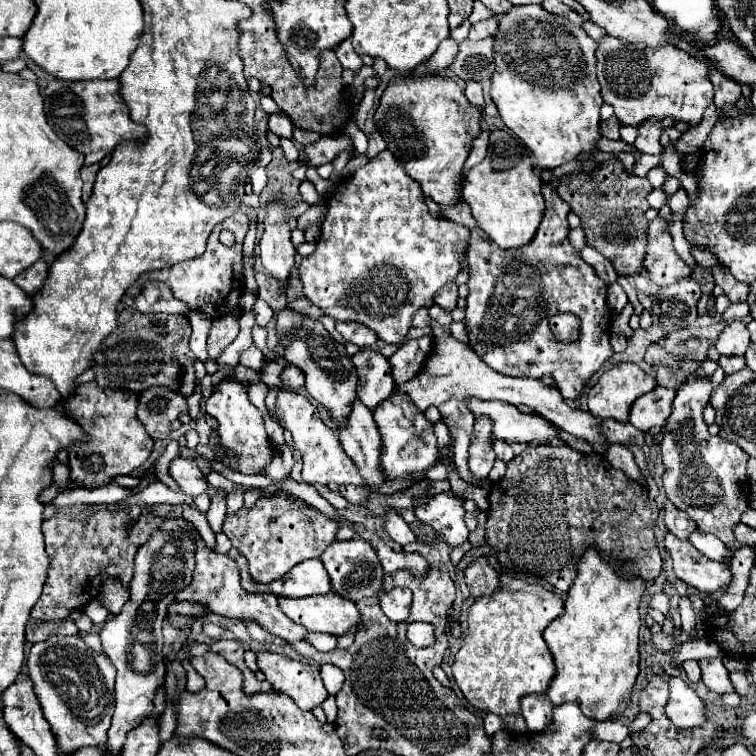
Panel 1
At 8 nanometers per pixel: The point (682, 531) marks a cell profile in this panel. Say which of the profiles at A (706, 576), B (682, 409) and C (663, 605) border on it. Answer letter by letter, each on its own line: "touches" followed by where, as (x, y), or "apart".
A: touches (678, 537)
B: touches (684, 512)
C: apart

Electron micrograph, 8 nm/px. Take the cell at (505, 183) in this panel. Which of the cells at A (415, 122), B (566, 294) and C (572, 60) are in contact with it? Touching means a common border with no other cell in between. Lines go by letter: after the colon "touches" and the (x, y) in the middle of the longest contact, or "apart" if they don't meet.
A: touches (459, 184)
B: touches (533, 234)
C: touches (523, 143)

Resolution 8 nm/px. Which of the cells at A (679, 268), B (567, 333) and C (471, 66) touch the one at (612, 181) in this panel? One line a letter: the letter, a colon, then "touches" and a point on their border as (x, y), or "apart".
A: touches (645, 248)
B: apart
C: apart

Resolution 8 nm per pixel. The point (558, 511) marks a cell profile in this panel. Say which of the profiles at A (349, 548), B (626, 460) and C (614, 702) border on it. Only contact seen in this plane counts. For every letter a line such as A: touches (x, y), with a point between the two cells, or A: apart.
A: apart
B: touches (621, 470)
C: touches (580, 558)

